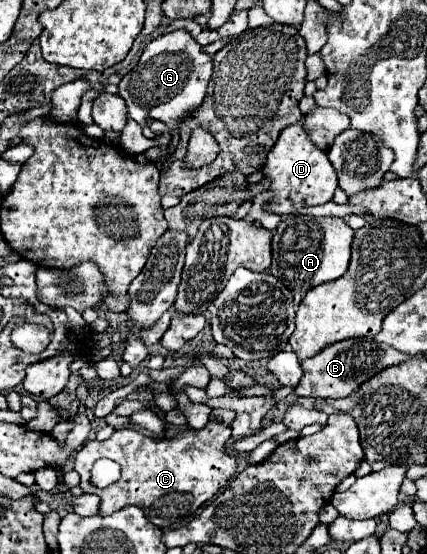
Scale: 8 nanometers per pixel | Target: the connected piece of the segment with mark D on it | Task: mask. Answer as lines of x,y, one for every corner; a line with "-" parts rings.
296,122
282,130
278,142
268,152
268,160
264,166
264,176
272,178
270,190
274,196
270,198
266,210
274,214
294,214
302,206
326,204
332,200
334,190
338,186
336,170
328,160
328,152
320,150
312,140
304,122

